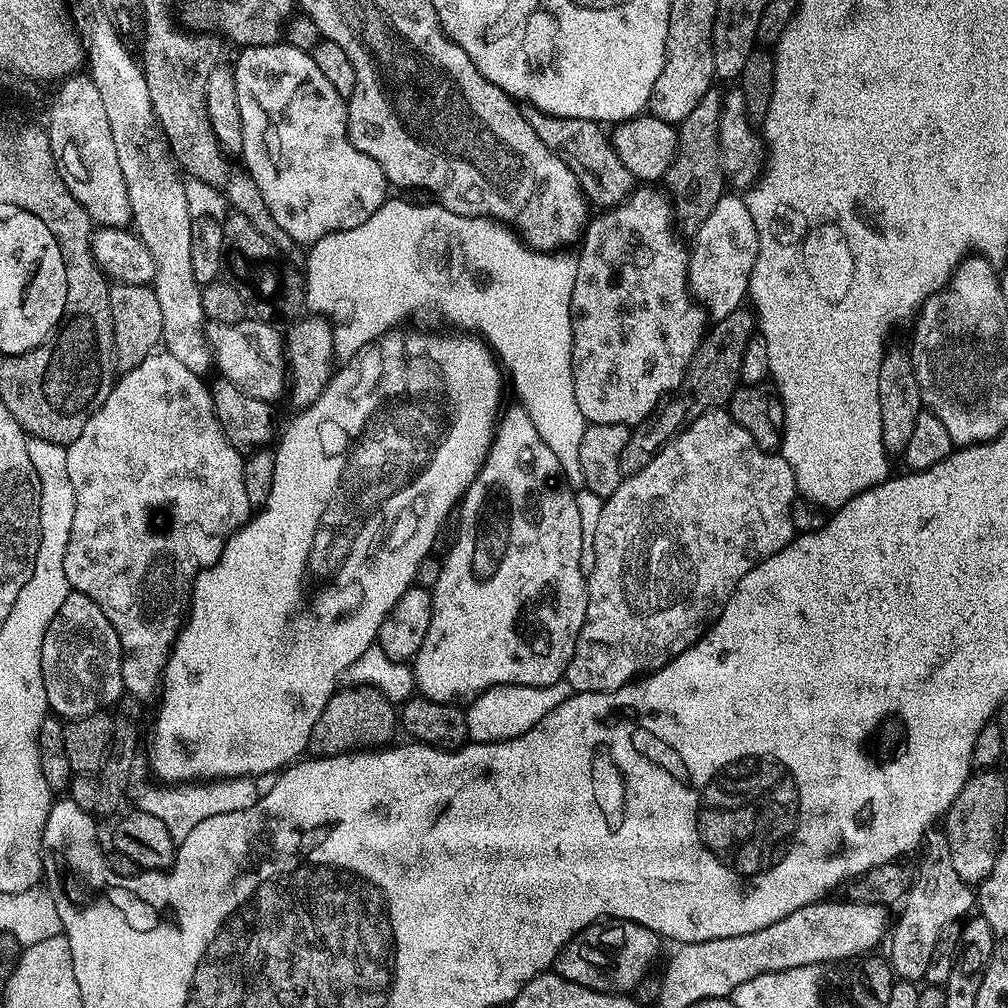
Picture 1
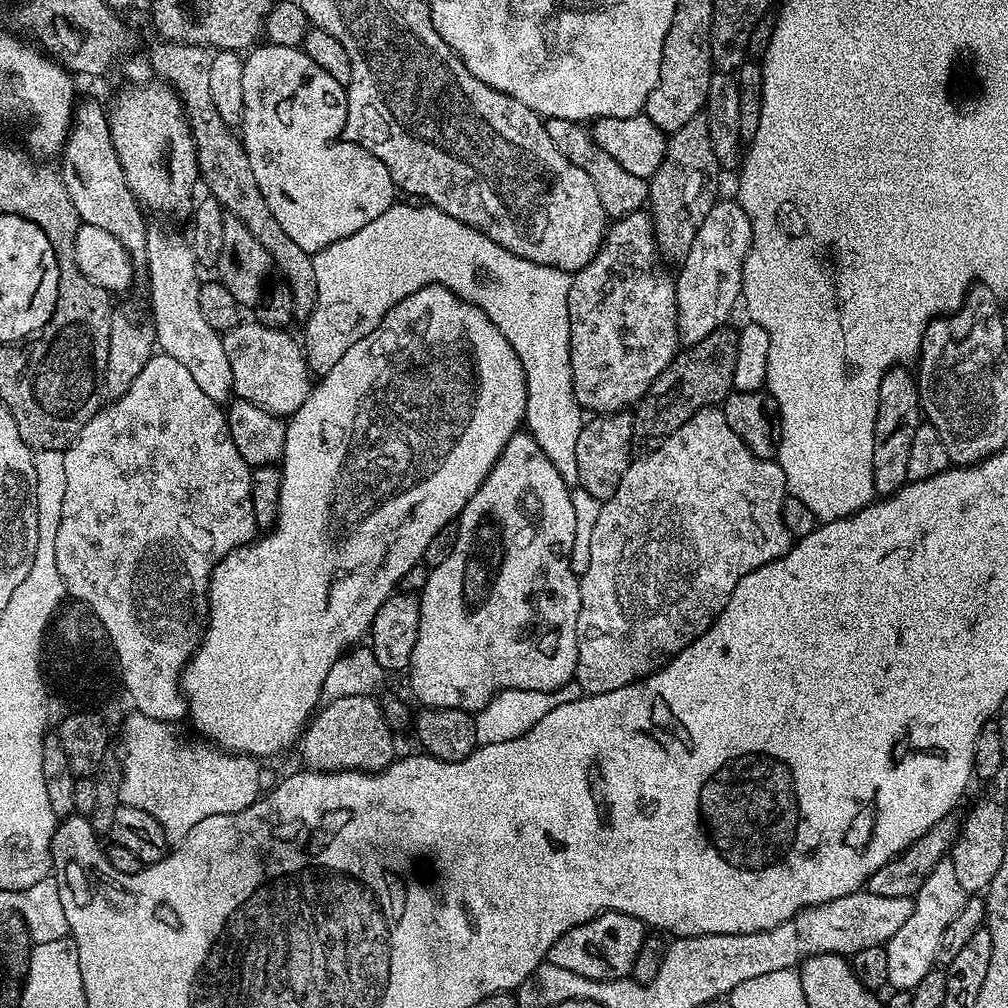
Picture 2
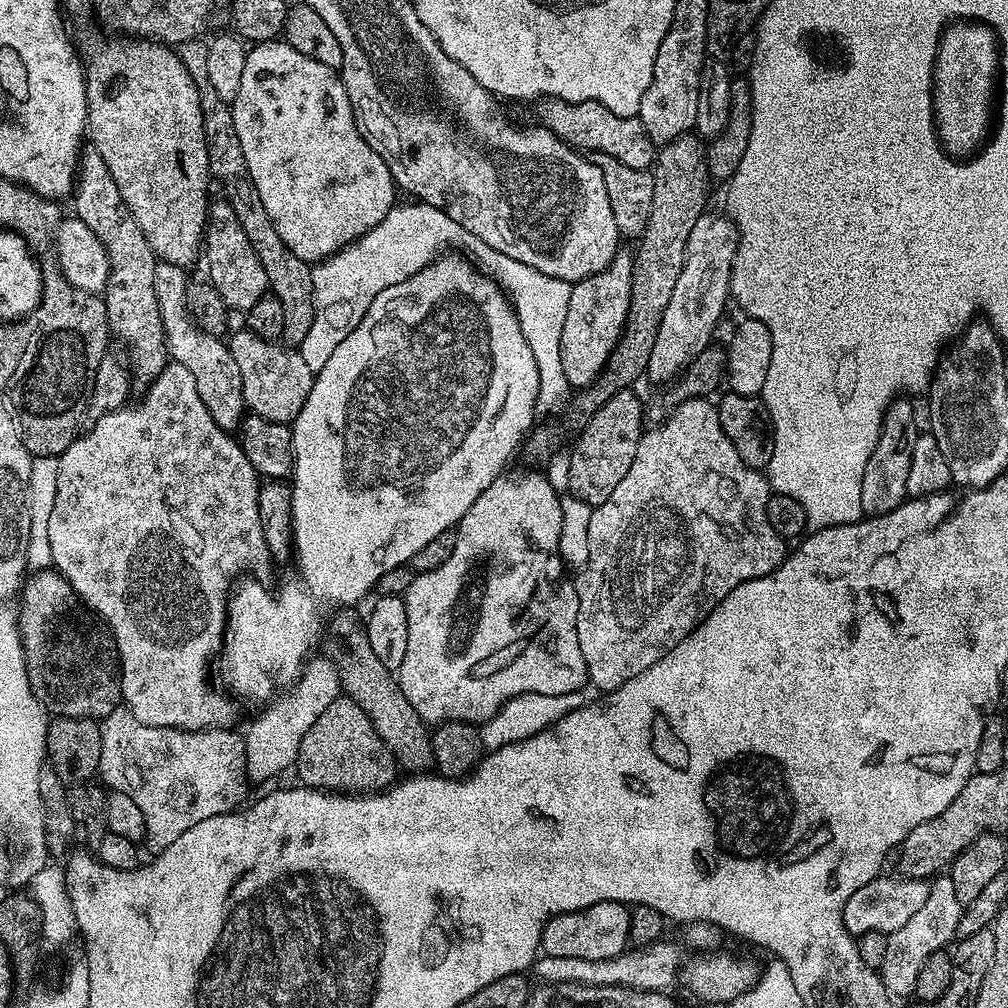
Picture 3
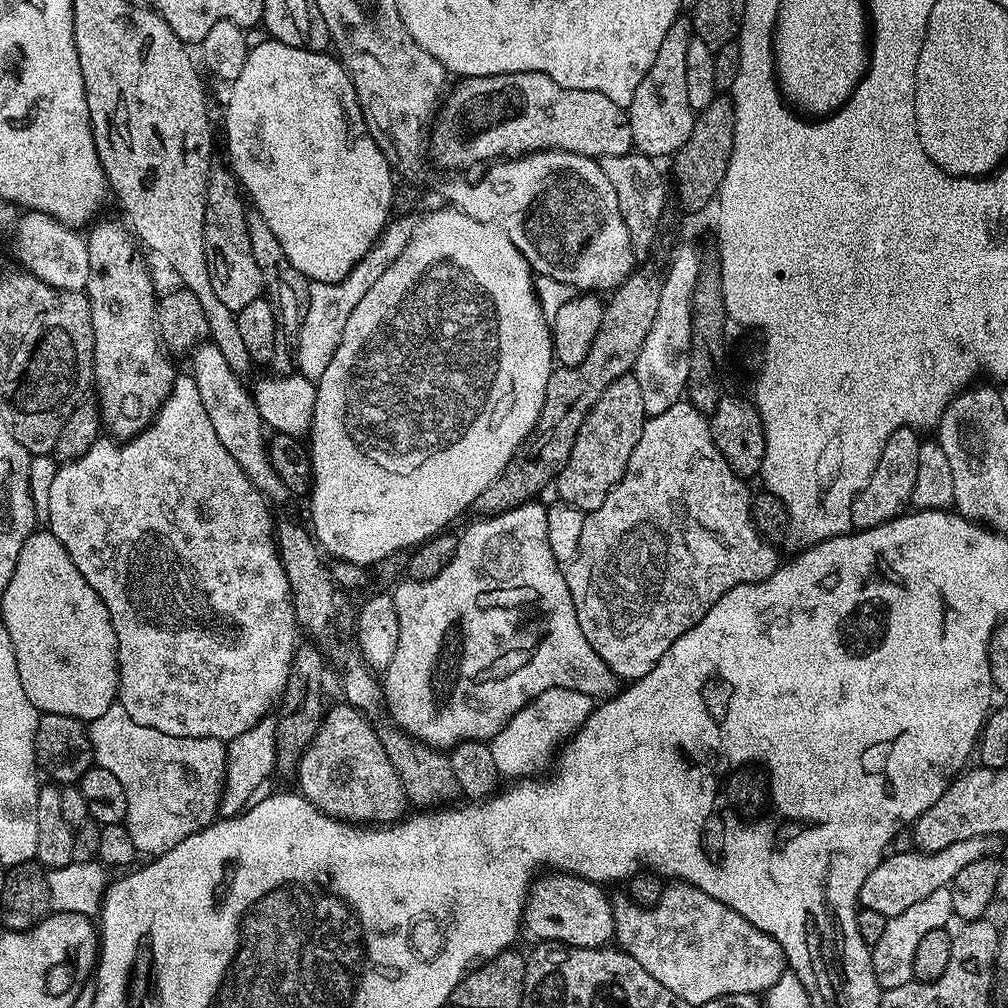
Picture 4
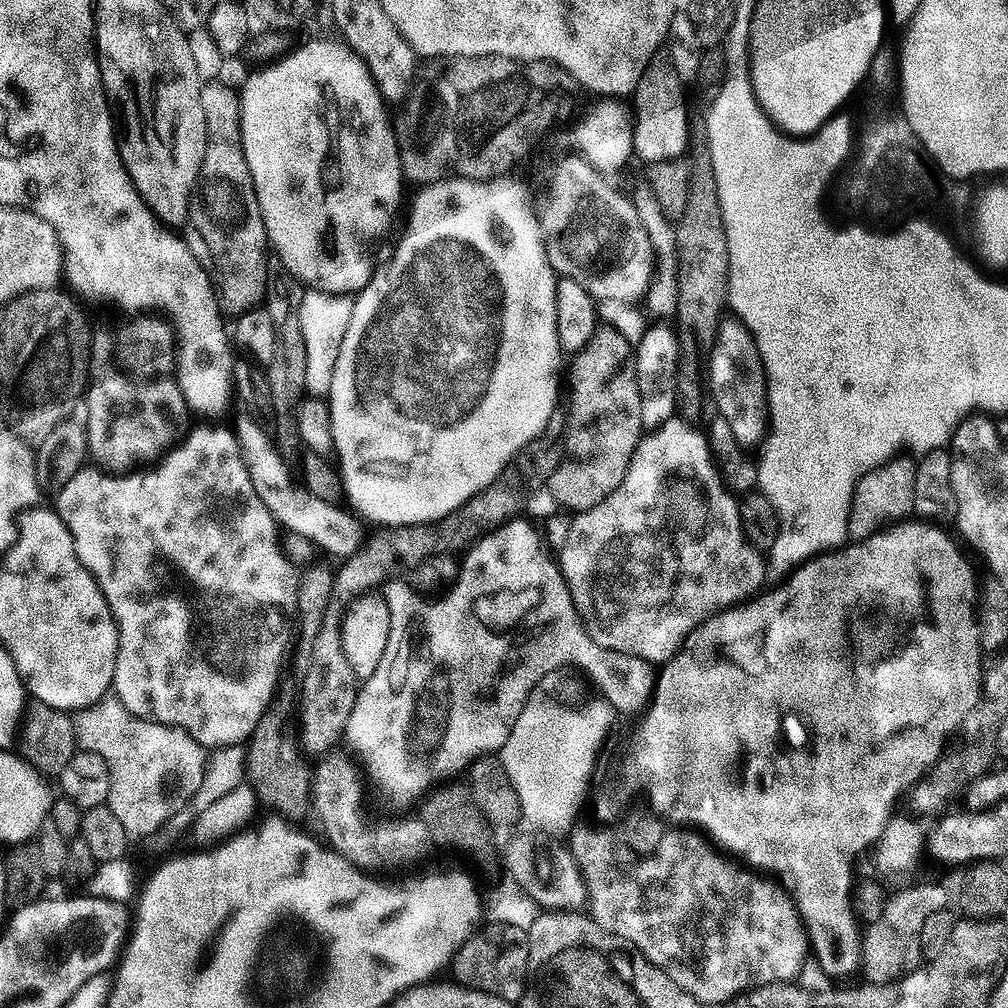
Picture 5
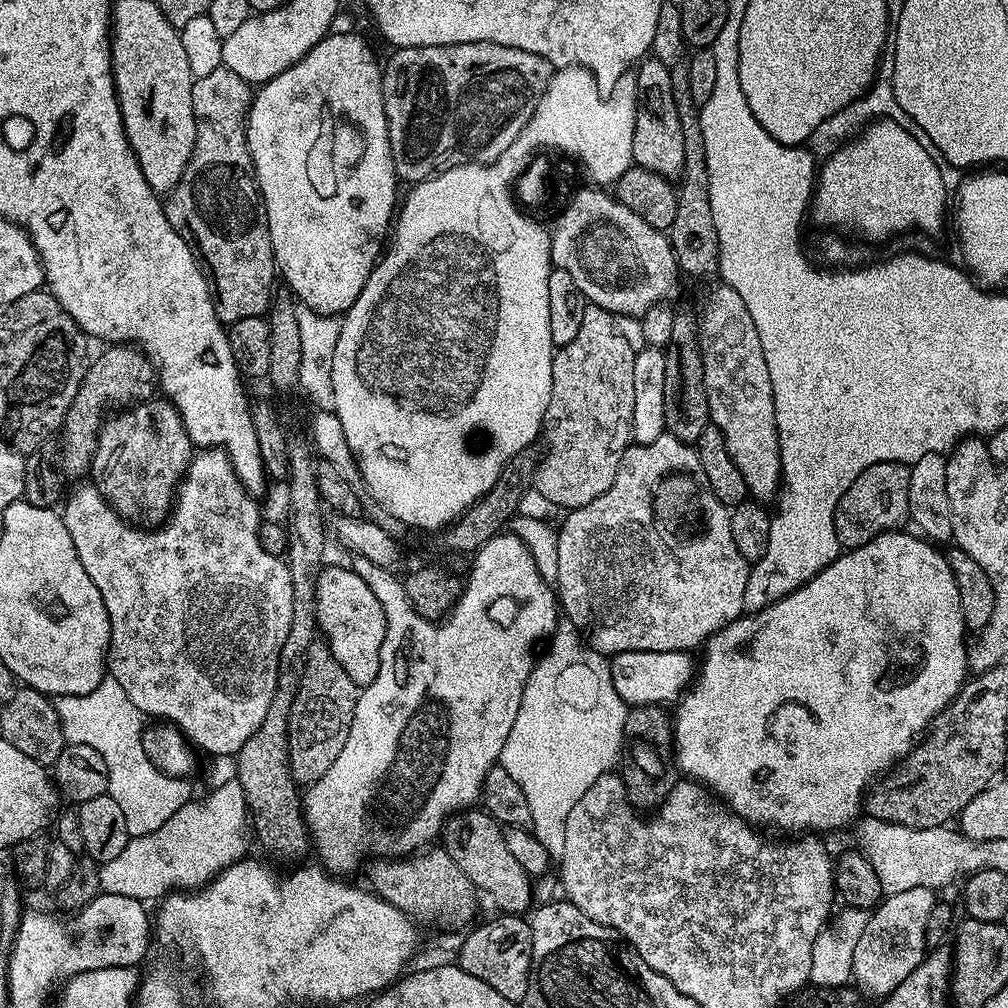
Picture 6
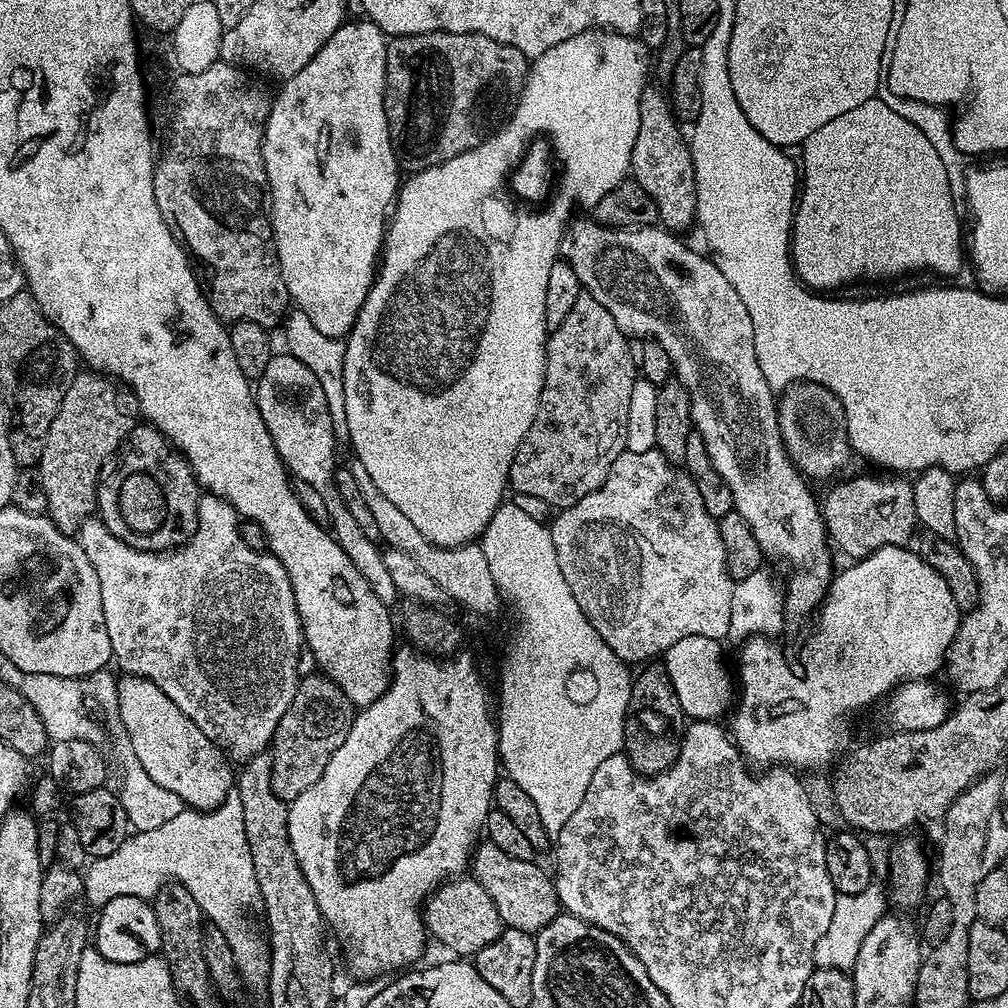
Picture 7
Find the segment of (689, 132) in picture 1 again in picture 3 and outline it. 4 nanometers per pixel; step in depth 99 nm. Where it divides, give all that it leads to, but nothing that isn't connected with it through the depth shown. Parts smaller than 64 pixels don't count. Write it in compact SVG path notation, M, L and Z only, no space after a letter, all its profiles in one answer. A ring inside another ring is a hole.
M685 134L674 138L669 144L663 145L656 153L656 163L651 169L654 178L654 206L650 206L650 218L644 231L644 235L639 237L640 249L636 252L636 260L631 261L632 265L632 297L630 298L630 310L624 323L624 334L616 344L616 349L610 354L608 365L603 372L596 377L594 383L579 393L576 401L573 399L572 420L576 426L583 426L588 423L588 419L614 394L631 389L632 383L639 376L643 377L648 370L650 362L650 350L654 350L654 338L658 338L658 326L662 322L662 314L666 306L670 306L670 294L674 294L674 286L678 283L678 278L682 275L682 266L686 262L686 246L690 242L690 230L694 230L694 222L705 215L704 203L708 200L708 161L706 159L706 144L699 135Z

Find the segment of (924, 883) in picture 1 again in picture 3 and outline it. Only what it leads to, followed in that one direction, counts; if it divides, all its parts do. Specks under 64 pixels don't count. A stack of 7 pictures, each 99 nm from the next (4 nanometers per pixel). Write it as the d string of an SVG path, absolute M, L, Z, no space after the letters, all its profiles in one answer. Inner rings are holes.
M940 874L931 881L928 897L922 906L899 930L887 933L886 958L878 969L884 989L893 998L911 997L916 990L918 974L922 974L922 965L930 954L947 949L957 939L956 927L960 921L962 906L958 902L958 893L954 890L951 875ZM952 940L952 941L951 941Z

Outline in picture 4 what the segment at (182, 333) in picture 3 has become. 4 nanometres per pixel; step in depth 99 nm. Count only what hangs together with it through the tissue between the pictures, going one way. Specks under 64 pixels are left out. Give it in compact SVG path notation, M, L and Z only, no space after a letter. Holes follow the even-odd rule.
M204 342L191 353L192 368L190 375L198 382L198 394L202 394L202 406L206 406L206 414L214 426L214 434L218 434L218 442L230 450L234 462L242 466L246 478L269 501L289 499L288 488L278 478L274 466L268 457L268 440L264 419L258 414L253 393L244 385L245 381L234 370L230 370L230 362L226 362L222 350L211 342Z

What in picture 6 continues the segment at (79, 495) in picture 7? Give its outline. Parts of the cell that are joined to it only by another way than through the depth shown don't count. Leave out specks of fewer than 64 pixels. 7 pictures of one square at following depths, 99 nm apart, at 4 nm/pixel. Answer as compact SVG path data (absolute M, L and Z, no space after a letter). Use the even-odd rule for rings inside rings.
M114 344L105 349L97 360L95 357L89 363L86 374L78 386L78 394L74 394L70 410L66 410L66 418L59 433L60 464L58 463L59 471L65 477L89 475L96 453L96 443L100 437L100 427L104 425L109 410L123 410L139 401L149 399L154 392L152 361L139 348L127 344Z

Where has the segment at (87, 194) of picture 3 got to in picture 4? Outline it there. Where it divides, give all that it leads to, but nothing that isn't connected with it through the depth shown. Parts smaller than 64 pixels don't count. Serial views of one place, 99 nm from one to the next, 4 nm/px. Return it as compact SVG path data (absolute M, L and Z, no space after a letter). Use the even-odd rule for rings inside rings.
M97 219L86 232L90 254L90 278L86 295L90 306L90 318L94 326L92 379L103 431L109 437L123 442L133 440L138 433L145 432L151 426L152 420L164 404L164 399L174 386L178 369L172 365L173 357L166 351L160 338L156 323L158 291L156 292L155 286L152 285L152 276L148 273L143 258L140 257L141 249L133 233L123 223L120 225L116 220L104 219Z

